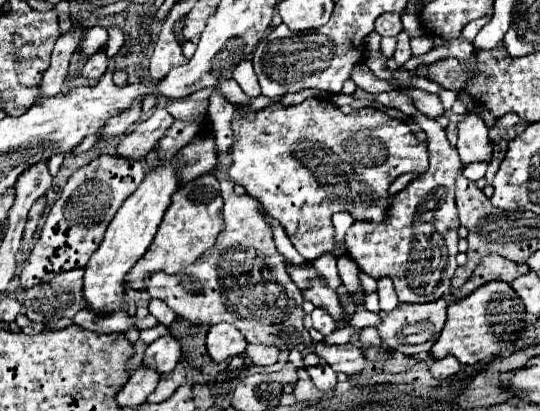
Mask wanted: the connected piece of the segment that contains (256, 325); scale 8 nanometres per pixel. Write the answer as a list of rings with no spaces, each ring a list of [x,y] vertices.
[[[212,93],[210,107],[208,107],[208,117],[212,121],[218,151],[222,153],[218,157],[216,177],[222,185],[226,227],[218,235],[218,241],[214,243],[214,249],[208,249],[196,263],[192,263],[184,271],[180,271],[176,275],[152,273],[150,277],[146,277],[146,291],[150,293],[150,297],[164,301],[176,315],[184,317],[190,323],[216,325],[216,323],[226,321],[226,323],[238,327],[248,343],[264,343],[264,345],[278,345],[280,349],[304,351],[306,347],[312,345],[312,339],[310,339],[308,331],[302,325],[304,297],[298,291],[298,287],[294,285],[294,281],[290,279],[290,275],[286,271],[286,265],[284,265],[284,257],[276,251],[272,229],[268,227],[262,213],[258,211],[258,201],[250,195],[236,195],[234,193],[234,181],[230,181],[230,177],[226,177],[226,169],[230,167],[230,145],[234,145],[234,135],[232,135],[232,127],[230,127],[234,111],[236,111],[236,107],[232,103],[228,103],[220,93]]]

